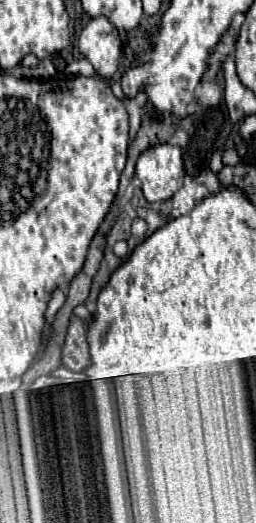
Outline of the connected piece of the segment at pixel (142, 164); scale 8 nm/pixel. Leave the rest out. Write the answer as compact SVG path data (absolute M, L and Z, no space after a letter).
M157 144L147 148L137 164L135 176L141 180L143 194L149 202L171 198L183 186L183 152L173 144Z

